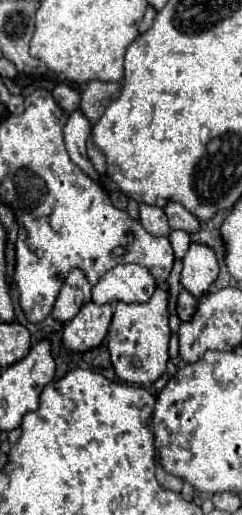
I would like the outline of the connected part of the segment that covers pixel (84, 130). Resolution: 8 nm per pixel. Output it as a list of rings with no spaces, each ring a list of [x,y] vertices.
[[[76,109],[74,113],[70,113],[68,123],[64,127],[64,141],[66,141],[66,149],[70,153],[70,159],[92,179],[98,179],[98,173],[94,171],[94,167],[86,155],[86,139],[90,135],[90,131],[92,131],[90,121],[86,119],[86,115],[82,115],[80,109]]]

